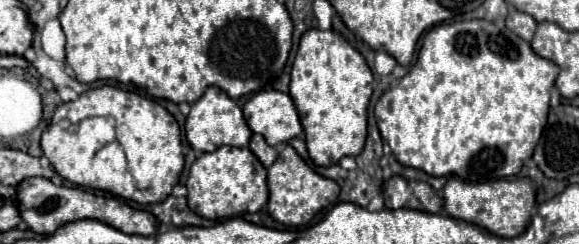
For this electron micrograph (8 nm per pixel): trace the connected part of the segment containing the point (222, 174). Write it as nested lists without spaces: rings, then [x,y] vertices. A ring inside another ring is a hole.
[[[221,147],[213,153],[203,153],[187,177],[189,209],[205,219],[225,219],[239,213],[259,211],[269,197],[267,171],[247,147]]]

